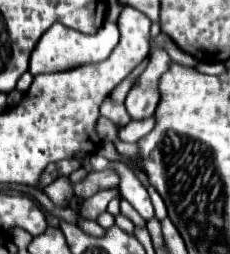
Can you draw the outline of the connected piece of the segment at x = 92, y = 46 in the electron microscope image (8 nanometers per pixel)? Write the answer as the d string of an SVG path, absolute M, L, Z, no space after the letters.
M106 22L94 36L86 36L82 32L74 32L62 24L52 24L52 28L40 38L40 42L36 44L32 58L30 58L30 72L34 72L34 76L38 74L54 74L54 72L66 72L66 70L74 70L78 66L84 64L94 64L94 62L102 62L110 56L110 52L114 50L114 46L118 44L118 26L114 22Z

